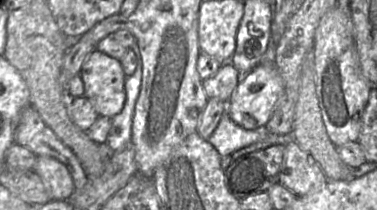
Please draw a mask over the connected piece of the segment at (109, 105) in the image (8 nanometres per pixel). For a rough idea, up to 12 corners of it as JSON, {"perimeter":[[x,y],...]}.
{"perimeter":[[95,49],[80,76],[99,116],[112,119],[126,100],[120,60]]}

